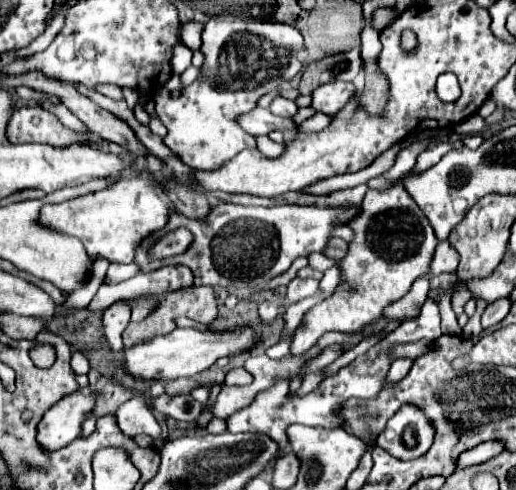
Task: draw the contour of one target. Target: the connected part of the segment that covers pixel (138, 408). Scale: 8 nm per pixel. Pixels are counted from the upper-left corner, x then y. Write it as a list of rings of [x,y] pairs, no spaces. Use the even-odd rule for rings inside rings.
[[[156,381],[151,385],[149,391],[145,392],[141,398],[131,398],[129,402],[121,404],[115,418],[119,428],[127,434],[134,437],[138,434],[149,434],[155,442],[155,446],[161,446],[163,438],[161,438],[161,426],[157,424],[157,420],[151,414],[149,408],[149,400],[160,396],[165,392],[164,385]]]

